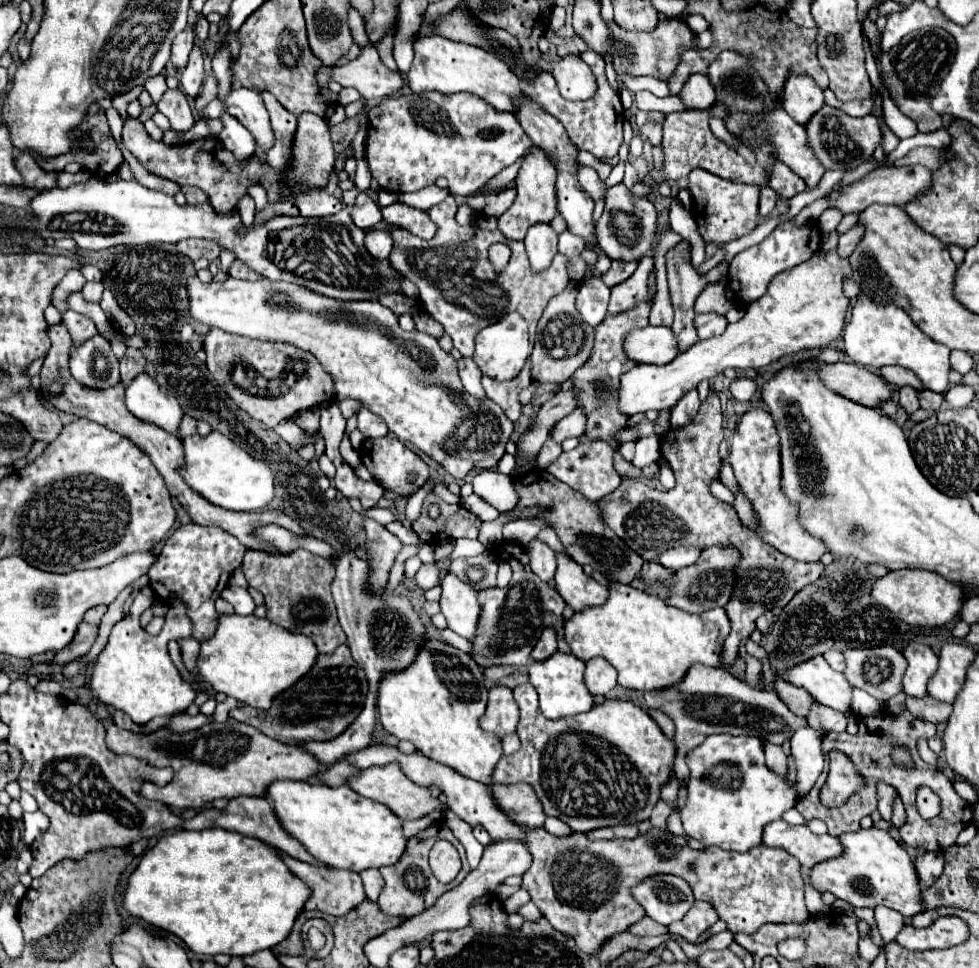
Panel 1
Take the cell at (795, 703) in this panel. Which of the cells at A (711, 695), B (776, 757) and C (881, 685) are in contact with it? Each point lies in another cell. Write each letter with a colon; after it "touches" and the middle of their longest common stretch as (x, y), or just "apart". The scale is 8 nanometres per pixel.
A: touches (787, 706)
B: apart
C: apart

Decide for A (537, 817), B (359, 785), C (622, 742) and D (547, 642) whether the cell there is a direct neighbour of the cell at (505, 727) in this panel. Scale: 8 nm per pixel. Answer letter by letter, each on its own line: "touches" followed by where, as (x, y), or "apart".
A: apart
B: apart
C: touches (518, 710)
D: apart

